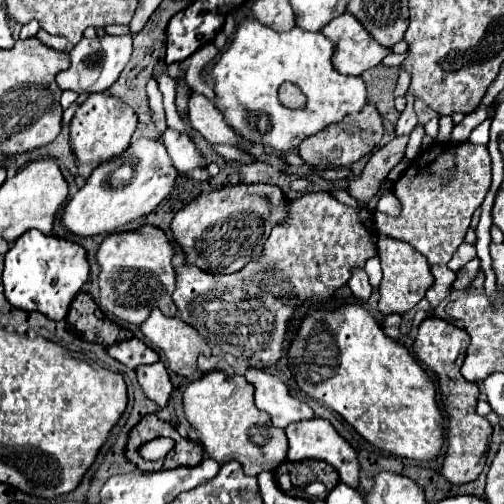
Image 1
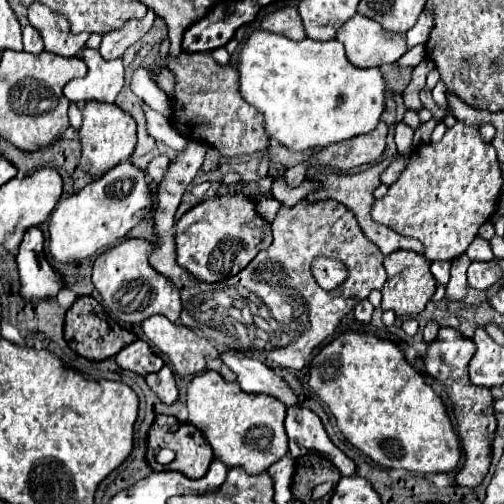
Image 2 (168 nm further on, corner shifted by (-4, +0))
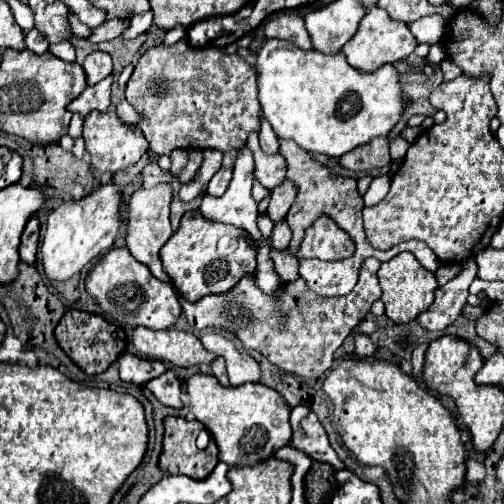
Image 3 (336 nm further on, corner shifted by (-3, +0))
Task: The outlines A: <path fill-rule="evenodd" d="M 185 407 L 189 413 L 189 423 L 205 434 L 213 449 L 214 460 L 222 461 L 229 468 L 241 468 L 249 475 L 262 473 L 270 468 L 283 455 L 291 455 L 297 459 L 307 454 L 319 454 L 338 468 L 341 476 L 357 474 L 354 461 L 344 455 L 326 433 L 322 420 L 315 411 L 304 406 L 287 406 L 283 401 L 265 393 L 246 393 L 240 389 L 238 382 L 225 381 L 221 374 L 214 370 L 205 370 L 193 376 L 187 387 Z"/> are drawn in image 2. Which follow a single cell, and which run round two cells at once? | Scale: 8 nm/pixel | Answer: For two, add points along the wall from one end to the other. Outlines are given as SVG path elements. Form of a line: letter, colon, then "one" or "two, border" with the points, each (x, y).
A: two, border (287, 408), (284, 417), (284, 429), (288, 440), (289, 453)

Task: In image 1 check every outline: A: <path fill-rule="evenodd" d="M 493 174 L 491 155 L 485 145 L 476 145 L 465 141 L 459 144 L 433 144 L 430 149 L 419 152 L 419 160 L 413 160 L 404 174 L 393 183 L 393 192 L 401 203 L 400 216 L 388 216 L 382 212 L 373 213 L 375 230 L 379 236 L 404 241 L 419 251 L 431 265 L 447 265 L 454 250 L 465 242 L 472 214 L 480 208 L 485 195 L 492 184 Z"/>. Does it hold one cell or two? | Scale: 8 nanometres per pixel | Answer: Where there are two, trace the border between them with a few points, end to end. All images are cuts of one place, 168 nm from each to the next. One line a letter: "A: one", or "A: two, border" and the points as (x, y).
A: one

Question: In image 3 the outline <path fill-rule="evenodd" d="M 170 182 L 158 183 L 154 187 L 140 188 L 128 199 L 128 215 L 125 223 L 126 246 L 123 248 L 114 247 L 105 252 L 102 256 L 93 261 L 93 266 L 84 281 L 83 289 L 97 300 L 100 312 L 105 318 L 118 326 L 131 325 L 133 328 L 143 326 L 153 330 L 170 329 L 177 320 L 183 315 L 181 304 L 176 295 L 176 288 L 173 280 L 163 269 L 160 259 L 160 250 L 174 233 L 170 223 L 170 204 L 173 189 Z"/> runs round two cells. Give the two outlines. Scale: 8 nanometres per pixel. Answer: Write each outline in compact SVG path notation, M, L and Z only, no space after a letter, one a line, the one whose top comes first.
M170 182L158 183L154 187L140 188L128 199L128 215L125 223L126 249L129 249L135 260L145 265L152 275L160 281L174 286L173 280L163 269L160 250L174 233L170 223L170 204L173 189Z
M126 246L114 247L93 261L83 289L97 300L100 312L118 326L143 326L153 330L170 329L183 315L176 288L153 276L142 263L135 260Z

